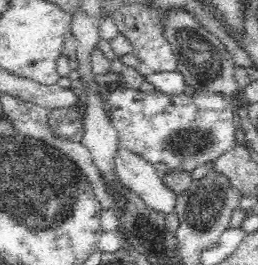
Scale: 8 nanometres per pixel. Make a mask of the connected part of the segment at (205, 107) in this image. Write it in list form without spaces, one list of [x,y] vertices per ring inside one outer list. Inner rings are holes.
[[[121,86],[115,91],[107,92],[106,95],[107,104],[111,106],[111,113],[108,115],[118,132],[120,149],[127,149],[129,152],[136,153],[153,165],[163,163],[168,170],[192,172],[197,166],[215,161],[225,150],[236,146],[232,100],[221,96],[221,94],[197,92],[193,96],[185,95],[185,93],[177,96],[160,92],[145,93]]]

